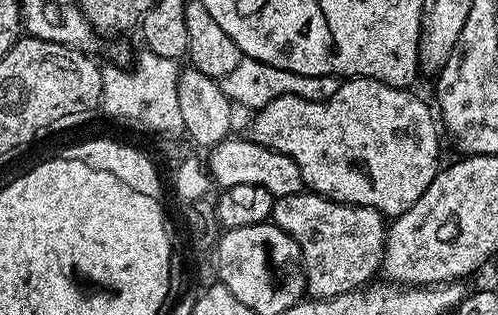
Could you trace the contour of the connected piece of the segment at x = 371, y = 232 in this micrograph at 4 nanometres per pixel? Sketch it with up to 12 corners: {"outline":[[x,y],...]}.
{"outline":[[303,191],[273,224],[302,252],[311,298],[375,280],[381,213]]}

